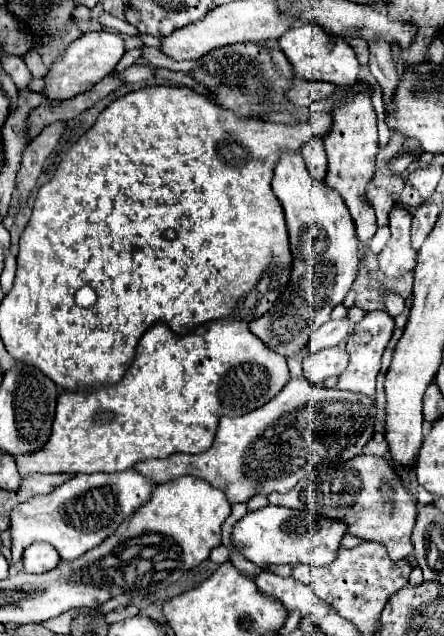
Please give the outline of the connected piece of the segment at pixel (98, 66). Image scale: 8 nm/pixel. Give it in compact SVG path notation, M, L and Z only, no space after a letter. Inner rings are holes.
M100 30L100 32L86 32L84 36L74 40L66 48L66 52L54 62L54 66L50 68L50 74L44 78L46 80L44 94L48 98L54 98L54 100L66 100L66 98L74 98L80 92L90 90L104 76L114 72L116 64L124 56L124 52L126 52L126 48L124 48L124 40L122 40L120 34L104 32L104 30Z

